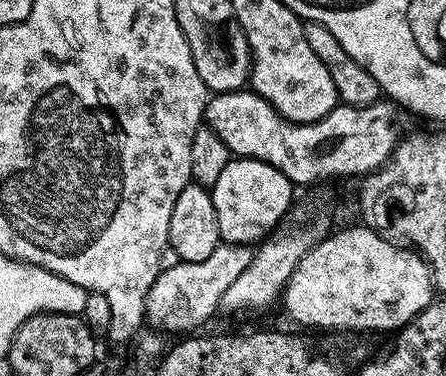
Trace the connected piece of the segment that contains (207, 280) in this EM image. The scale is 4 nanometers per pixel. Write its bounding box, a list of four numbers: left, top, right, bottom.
[146,244,252,332]

